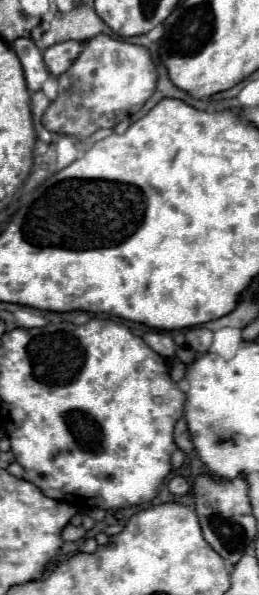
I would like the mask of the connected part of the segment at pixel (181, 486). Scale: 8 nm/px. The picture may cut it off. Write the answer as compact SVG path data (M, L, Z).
M174 476L174 478L170 480L170 484L168 484L168 490L170 490L174 496L184 496L184 494L188 494L190 486L188 486L188 482L186 482L182 476Z

